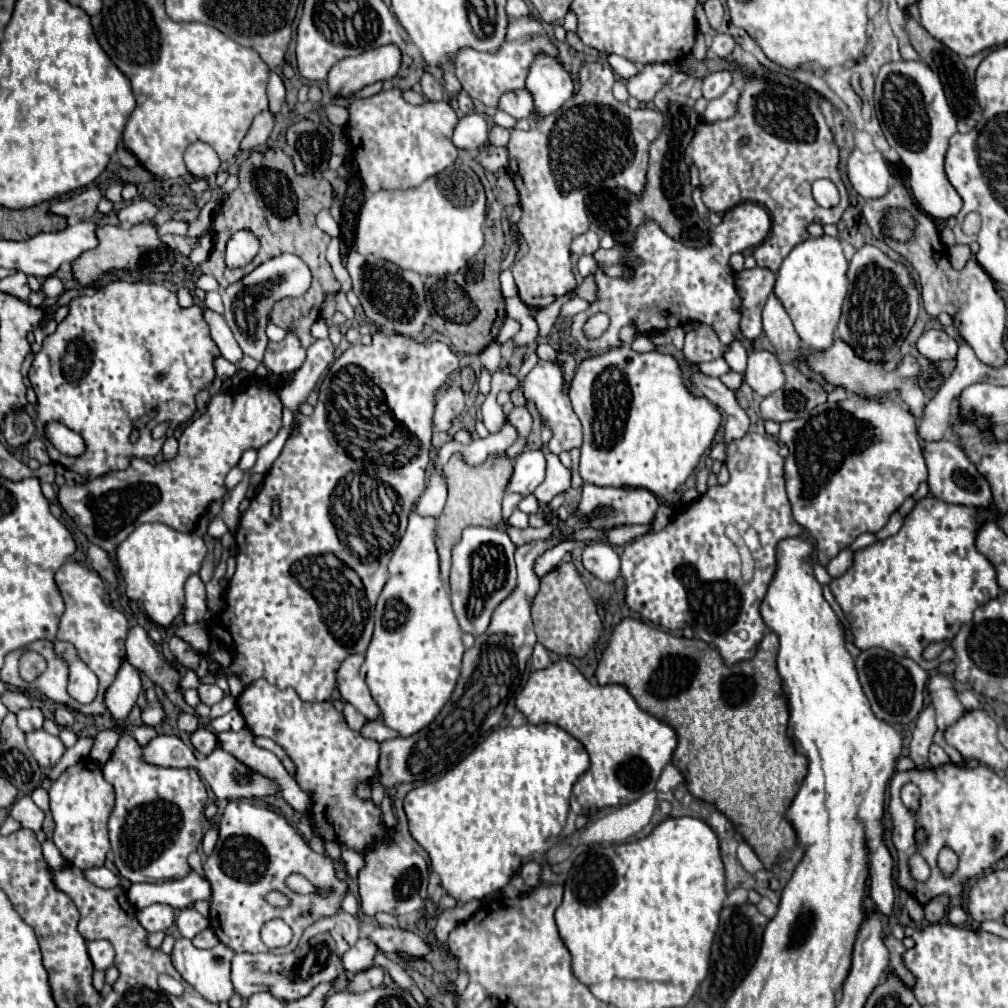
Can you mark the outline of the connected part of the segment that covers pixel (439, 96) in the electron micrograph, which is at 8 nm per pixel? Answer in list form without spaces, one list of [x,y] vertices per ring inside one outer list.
[[[423,72],[423,76],[421,76],[421,90],[423,90],[425,98],[431,100],[431,102],[443,100],[443,88],[441,88],[441,82],[439,82],[431,72]]]

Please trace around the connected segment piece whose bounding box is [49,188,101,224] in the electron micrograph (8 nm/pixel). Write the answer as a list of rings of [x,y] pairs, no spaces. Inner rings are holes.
[[[81,190],[79,194],[67,198],[67,200],[57,200],[49,206],[49,210],[53,214],[59,214],[63,218],[67,218],[69,224],[81,222],[85,218],[91,218],[97,212],[97,204],[101,200],[101,192],[99,190]]]

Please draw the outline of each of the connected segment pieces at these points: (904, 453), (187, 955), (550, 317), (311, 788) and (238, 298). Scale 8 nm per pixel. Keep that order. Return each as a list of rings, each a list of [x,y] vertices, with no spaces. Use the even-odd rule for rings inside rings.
[[[851,394],[837,404],[825,402],[813,408],[813,412],[805,418],[781,422],[777,438],[789,448],[785,478],[793,518],[817,540],[817,558],[823,566],[827,566],[827,562],[841,550],[849,548],[859,534],[879,532],[903,500],[913,496],[919,484],[927,480],[927,466],[921,454],[921,440],[917,436],[915,420],[901,402],[891,398],[865,400]]]
[[[177,938],[171,952],[171,962],[175,970],[179,970],[183,980],[187,980],[203,998],[211,1002],[227,1002],[233,996],[233,984],[229,984],[231,958],[233,958],[233,950],[225,948],[225,944],[217,944],[215,948],[209,950],[197,950],[191,944],[191,940],[185,938]]]
[[[569,292],[569,294],[561,296],[561,298],[557,298],[551,306],[547,306],[547,308],[539,310],[539,314],[535,316],[535,318],[537,318],[537,324],[539,324],[539,336],[547,336],[547,334],[551,332],[551,328],[553,328],[555,320],[559,318],[561,306],[563,306],[567,300],[571,300],[571,298],[575,298],[575,292]]]
[[[257,680],[249,688],[245,688],[243,694],[239,696],[239,710],[245,716],[245,722],[253,730],[255,736],[267,736],[275,740],[279,746],[285,748],[285,752],[297,764],[295,780],[299,782],[303,790],[313,794],[313,808],[309,810],[309,818],[313,820],[313,826],[321,832],[325,842],[333,840],[337,844],[347,844],[355,852],[363,854],[369,848],[369,844],[373,844],[373,840],[391,836],[391,830],[387,830],[381,820],[381,810],[371,800],[369,802],[359,800],[353,792],[357,782],[369,784],[371,778],[375,776],[377,760],[379,760],[379,742],[365,740],[361,738],[359,732],[351,730],[343,714],[337,712],[331,702],[305,704],[291,688],[279,690],[271,686],[267,680]]]
[[[281,254],[261,266],[257,266],[251,274],[247,274],[245,278],[241,278],[235,284],[229,284],[221,298],[223,298],[223,306],[225,306],[225,322],[229,324],[231,332],[235,334],[237,344],[241,346],[241,350],[255,358],[257,362],[263,360],[263,352],[267,348],[267,326],[269,326],[269,318],[273,312],[275,302],[283,300],[283,298],[295,298],[307,292],[307,288],[311,286],[311,272],[309,266],[295,254]]]

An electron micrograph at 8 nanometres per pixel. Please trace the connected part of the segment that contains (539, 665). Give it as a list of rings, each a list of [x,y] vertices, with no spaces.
[[[535,644],[535,650],[533,650],[533,658],[531,658],[531,664],[535,670],[543,670],[551,664],[549,660],[549,652],[541,646],[541,644]]]

